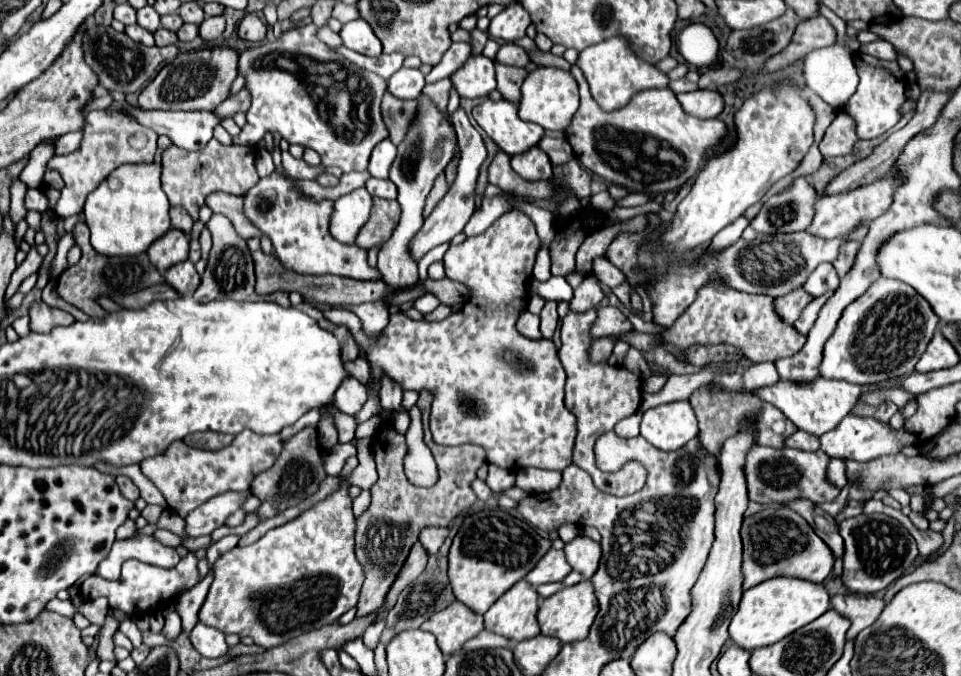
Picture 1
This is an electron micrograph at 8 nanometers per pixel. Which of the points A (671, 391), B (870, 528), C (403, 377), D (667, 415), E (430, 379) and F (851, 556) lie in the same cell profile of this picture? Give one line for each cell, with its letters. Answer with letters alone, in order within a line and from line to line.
A
B F
C E
D

